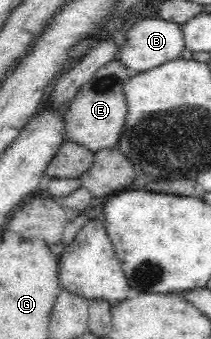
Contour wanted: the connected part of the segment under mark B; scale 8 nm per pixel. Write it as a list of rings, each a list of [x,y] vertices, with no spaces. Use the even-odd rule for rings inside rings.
[[[161,18],[138,20],[125,33],[125,42],[119,46],[119,62],[132,73],[140,73],[181,57],[185,49],[182,27],[179,24]]]

